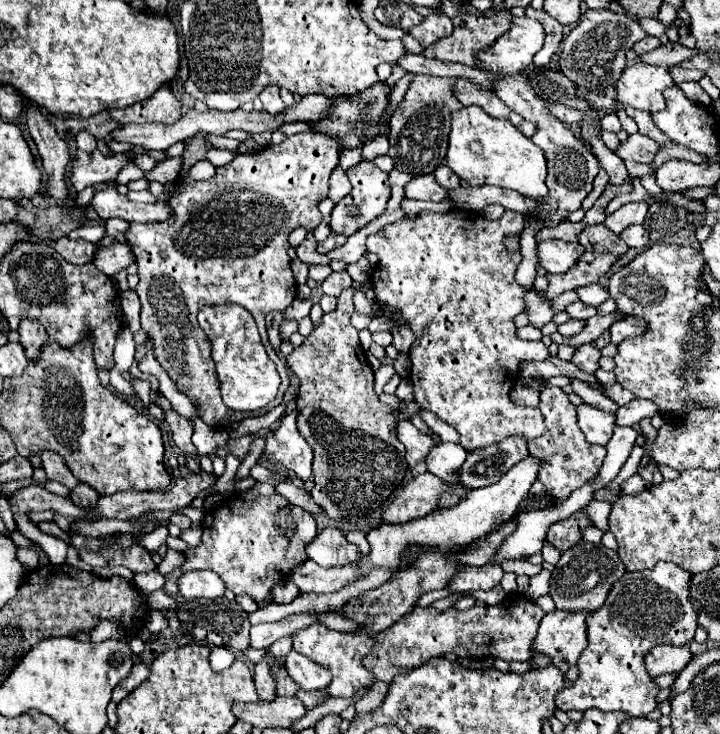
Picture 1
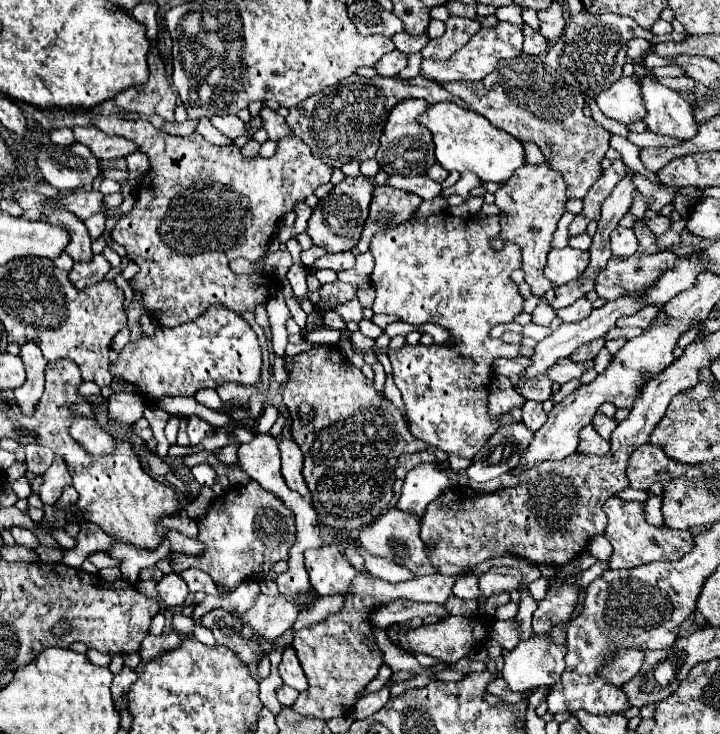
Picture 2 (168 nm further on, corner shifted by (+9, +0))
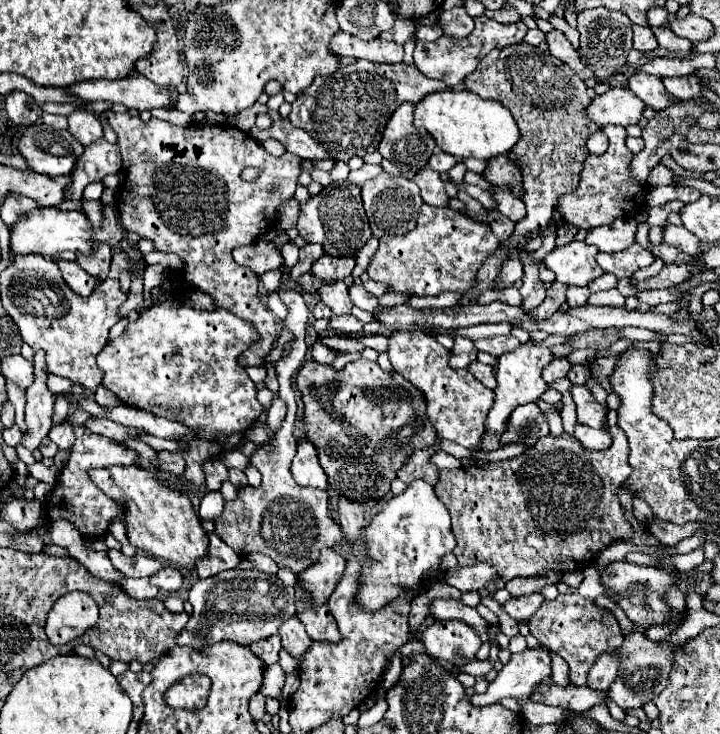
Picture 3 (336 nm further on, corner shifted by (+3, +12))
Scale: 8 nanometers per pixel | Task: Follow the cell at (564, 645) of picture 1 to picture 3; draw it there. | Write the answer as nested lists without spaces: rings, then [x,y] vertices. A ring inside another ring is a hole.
[[[525,648],[521,654],[513,654],[511,660],[499,670],[497,678],[489,684],[485,694],[471,696],[473,704],[485,706],[495,704],[505,696],[511,698],[527,698],[535,684],[551,674],[551,650],[541,648]]]

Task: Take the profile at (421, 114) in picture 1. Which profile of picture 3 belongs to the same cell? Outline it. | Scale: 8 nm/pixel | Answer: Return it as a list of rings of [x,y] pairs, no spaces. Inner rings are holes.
[[[403,102],[383,132],[379,152],[383,158],[391,160],[401,172],[421,170],[427,166],[437,144],[425,128],[413,126],[415,104]]]

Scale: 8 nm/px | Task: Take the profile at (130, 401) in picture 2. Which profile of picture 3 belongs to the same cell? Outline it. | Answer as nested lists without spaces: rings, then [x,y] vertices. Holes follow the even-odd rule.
[[[73,424],[75,430],[75,444],[69,456],[69,462],[65,464],[65,468],[61,470],[59,482],[51,494],[51,498],[47,500],[47,516],[50,520],[57,518],[67,518],[71,520],[81,534],[85,536],[99,536],[103,532],[109,530],[109,524],[113,518],[121,516],[121,508],[117,508],[117,504],[113,504],[113,500],[109,500],[87,476],[87,470],[91,468],[101,468],[101,466],[111,466],[111,464],[135,464],[139,462],[137,452],[127,448],[121,442],[115,442],[111,438],[105,438],[101,434],[91,432],[85,424]]]

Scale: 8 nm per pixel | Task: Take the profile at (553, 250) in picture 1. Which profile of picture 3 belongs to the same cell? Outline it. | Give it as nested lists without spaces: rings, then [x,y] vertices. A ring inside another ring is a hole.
[[[573,240],[565,246],[551,250],[543,264],[555,272],[557,280],[569,286],[587,286],[591,280],[603,274],[601,266],[595,262],[599,250],[587,242]]]

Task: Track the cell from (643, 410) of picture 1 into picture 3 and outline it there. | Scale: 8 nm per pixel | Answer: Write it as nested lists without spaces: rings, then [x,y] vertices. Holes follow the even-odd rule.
[[[571,384],[571,396],[577,404],[577,422],[587,424],[591,428],[605,428],[607,426],[607,408],[591,398],[585,386]]]

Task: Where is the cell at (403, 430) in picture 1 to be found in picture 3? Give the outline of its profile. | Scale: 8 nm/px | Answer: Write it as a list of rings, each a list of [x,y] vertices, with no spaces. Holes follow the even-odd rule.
[[[433,446],[431,448],[423,448],[423,450],[415,450],[409,456],[409,460],[405,462],[405,466],[397,472],[397,476],[405,484],[411,484],[411,480],[415,480],[415,478],[423,478],[429,484],[435,484],[437,482],[437,476],[439,476],[439,468],[435,464],[431,464],[431,456],[435,452],[437,450]]]

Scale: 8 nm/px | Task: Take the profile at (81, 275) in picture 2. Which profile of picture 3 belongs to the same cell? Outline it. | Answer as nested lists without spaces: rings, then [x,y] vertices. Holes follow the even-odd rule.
[[[59,262],[59,268],[61,268],[61,274],[65,276],[65,282],[69,282],[73,292],[77,292],[81,296],[89,296],[95,290],[95,286],[101,284],[101,280],[95,280],[95,276],[87,274],[75,262]]]

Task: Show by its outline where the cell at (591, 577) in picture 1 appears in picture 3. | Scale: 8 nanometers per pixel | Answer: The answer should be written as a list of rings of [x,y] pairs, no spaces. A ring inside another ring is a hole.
[[[529,594],[529,596],[519,596],[519,598],[513,598],[513,600],[507,600],[503,604],[505,612],[509,616],[513,616],[517,622],[523,622],[523,620],[529,620],[529,616],[533,616],[539,606],[545,602],[543,594]]]

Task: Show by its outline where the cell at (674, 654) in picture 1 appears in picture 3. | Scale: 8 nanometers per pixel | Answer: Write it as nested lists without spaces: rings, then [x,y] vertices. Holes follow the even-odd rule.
[[[617,650],[615,652],[603,652],[595,660],[595,664],[591,666],[591,670],[589,670],[587,686],[607,692],[609,686],[613,684],[615,676],[617,676],[617,668],[619,666],[621,666],[621,658],[619,658],[619,652]]]

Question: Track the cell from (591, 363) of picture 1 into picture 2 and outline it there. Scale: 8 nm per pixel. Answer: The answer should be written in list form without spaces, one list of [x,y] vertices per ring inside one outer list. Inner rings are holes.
[[[563,358],[563,360],[559,360],[555,366],[551,366],[547,370],[547,376],[555,384],[565,384],[565,382],[569,382],[573,378],[579,378],[591,366],[593,366],[591,360],[589,362],[573,362],[569,358]]]

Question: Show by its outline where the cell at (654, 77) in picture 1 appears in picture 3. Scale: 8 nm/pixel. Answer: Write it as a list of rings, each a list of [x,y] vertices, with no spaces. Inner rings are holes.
[[[611,88],[589,104],[589,118],[597,120],[601,128],[605,124],[629,126],[639,122],[643,110],[645,102],[641,102],[629,88]]]

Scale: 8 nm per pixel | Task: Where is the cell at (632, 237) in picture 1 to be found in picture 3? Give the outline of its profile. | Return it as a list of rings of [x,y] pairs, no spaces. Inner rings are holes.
[[[621,216],[613,220],[609,226],[593,228],[585,242],[597,246],[601,252],[619,252],[635,242],[637,224],[639,222],[635,220],[635,216],[627,216],[627,218]]]

